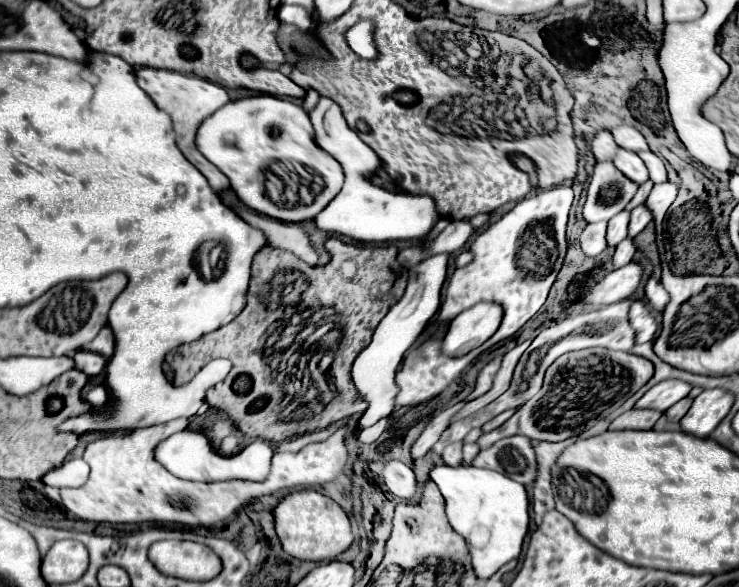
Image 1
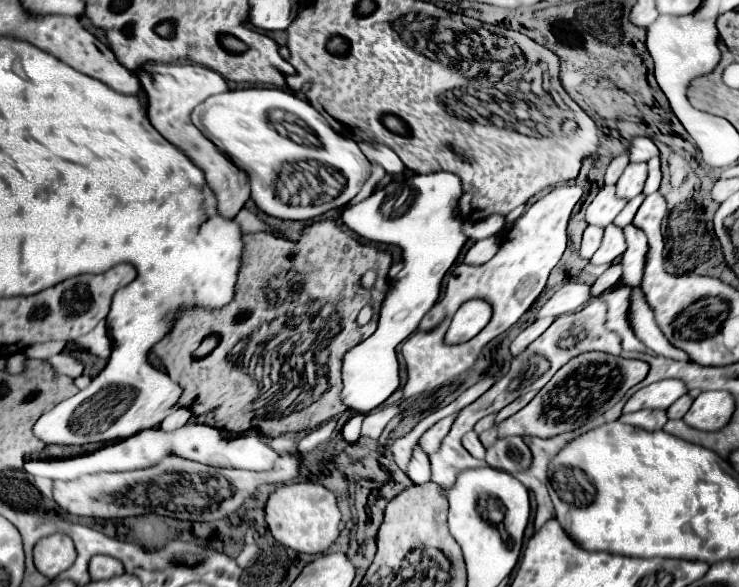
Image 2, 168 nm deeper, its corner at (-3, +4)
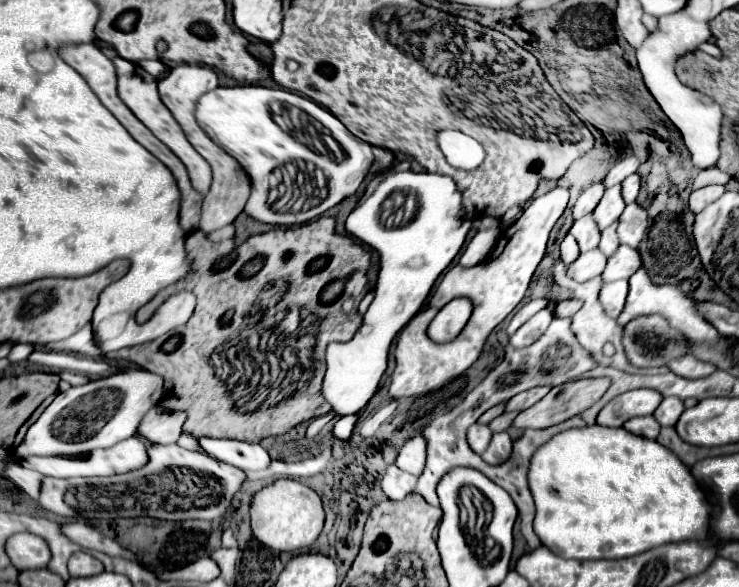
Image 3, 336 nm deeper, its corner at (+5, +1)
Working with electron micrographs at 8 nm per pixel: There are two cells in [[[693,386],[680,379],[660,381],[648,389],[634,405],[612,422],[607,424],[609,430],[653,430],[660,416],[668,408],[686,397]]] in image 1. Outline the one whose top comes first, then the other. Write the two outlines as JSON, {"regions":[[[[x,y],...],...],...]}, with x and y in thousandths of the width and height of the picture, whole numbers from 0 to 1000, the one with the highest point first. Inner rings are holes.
{"regions":[[[[904,646],[893,649],[881,663],[877,663],[858,690],[859,697],[886,697],[900,705],[904,695],[928,676],[938,658],[920,646]]],[[[853,697],[821,722],[824,733],[884,733],[897,705],[886,697]]]]}

